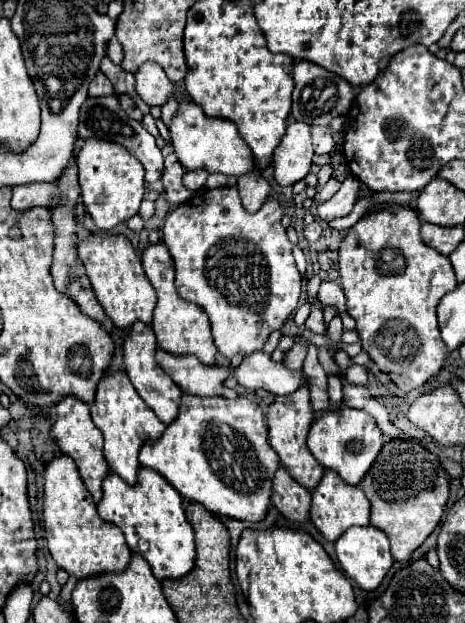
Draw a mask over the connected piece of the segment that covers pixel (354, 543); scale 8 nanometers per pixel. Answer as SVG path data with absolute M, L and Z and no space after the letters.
M353 526L349 528L337 542L335 542L335 552L337 552L337 560L343 568L343 572L353 578L363 590L377 590L379 584L383 582L383 578L387 576L391 564L393 564L393 556L389 552L389 538L373 526Z

